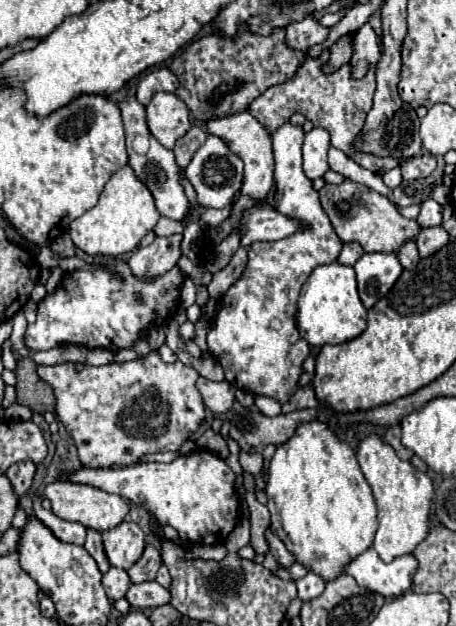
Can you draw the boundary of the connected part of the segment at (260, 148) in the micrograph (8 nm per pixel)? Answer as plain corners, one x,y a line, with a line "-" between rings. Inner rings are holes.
243,112
243,114
233,114
231,118
207,122
207,132
213,136
219,136
243,160
245,168
243,168
241,194
263,200
273,184
273,170
275,170
275,160
273,160
273,150
271,150
271,134
267,132
267,128
255,116
251,116
249,112

